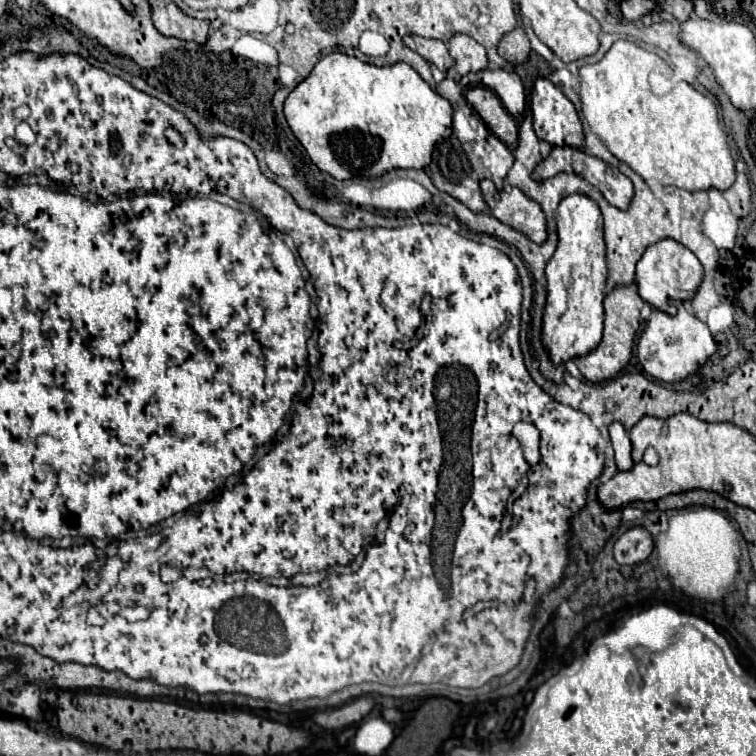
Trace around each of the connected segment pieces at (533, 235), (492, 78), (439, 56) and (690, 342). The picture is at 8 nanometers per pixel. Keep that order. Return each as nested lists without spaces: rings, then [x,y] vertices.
[[[507,188],[497,192],[493,216],[503,224],[523,232],[533,242],[543,244],[547,238],[547,225],[545,214],[541,206],[525,196],[519,188]]]
[[[503,68],[483,70],[470,73],[468,80],[472,85],[485,85],[487,88],[495,90],[495,94],[511,114],[524,112],[526,106],[524,87],[515,72],[507,72]]]
[[[409,34],[409,36],[403,38],[403,42],[411,50],[421,54],[427,62],[435,64],[441,72],[447,72],[453,66],[453,58],[449,56],[449,50],[441,40],[431,40],[431,38],[421,38],[421,36]]]
[[[669,300],[669,304],[677,308],[675,316],[657,308],[651,310],[647,326],[637,342],[637,358],[645,372],[653,378],[661,382],[679,382],[697,372],[697,368],[707,362],[707,358],[717,350],[717,346],[707,324],[701,322],[695,314],[687,312],[681,300]]]

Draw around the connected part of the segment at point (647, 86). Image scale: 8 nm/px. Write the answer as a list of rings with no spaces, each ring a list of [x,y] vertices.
[[[617,40],[609,52],[595,64],[585,64],[579,70],[581,80],[581,110],[593,134],[597,134],[611,154],[635,170],[647,184],[673,184],[685,190],[727,190],[735,182],[735,162],[727,146],[727,136],[721,128],[715,104],[687,82],[677,82],[667,92],[659,92],[651,84],[651,74],[671,80],[673,72],[657,54],[639,48],[633,42]]]

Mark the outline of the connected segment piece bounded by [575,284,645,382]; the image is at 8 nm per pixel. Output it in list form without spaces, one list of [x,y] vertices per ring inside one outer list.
[[[627,284],[627,286],[619,286],[613,288],[607,296],[605,296],[605,330],[603,330],[603,340],[599,342],[599,346],[585,354],[585,356],[577,356],[575,364],[581,370],[581,374],[589,380],[589,382],[603,382],[613,378],[631,358],[631,348],[633,348],[633,340],[635,334],[639,330],[639,310],[645,302],[641,300],[641,296],[637,294],[637,286],[635,284]]]

